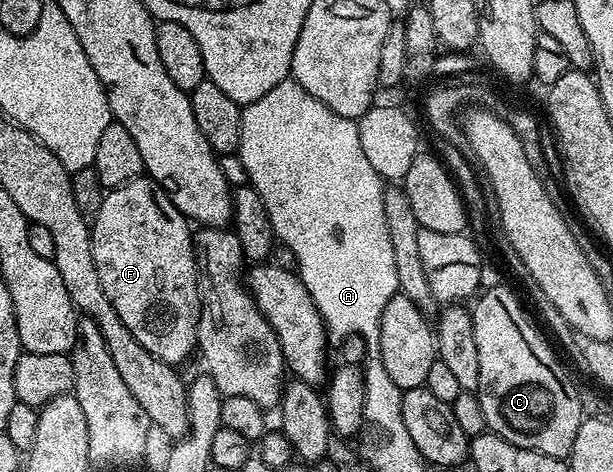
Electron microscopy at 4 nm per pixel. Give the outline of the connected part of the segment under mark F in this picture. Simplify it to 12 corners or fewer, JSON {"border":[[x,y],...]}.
{"border":[[156,181],[104,192],[97,279],[167,365],[197,349],[193,229]]}

